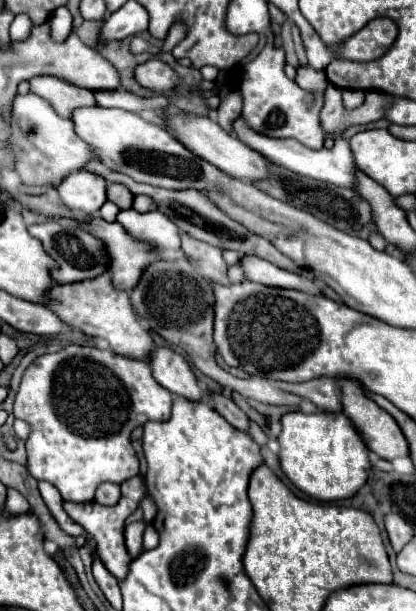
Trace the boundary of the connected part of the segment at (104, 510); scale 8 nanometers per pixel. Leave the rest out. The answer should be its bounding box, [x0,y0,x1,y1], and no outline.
[63,477,143,579]

